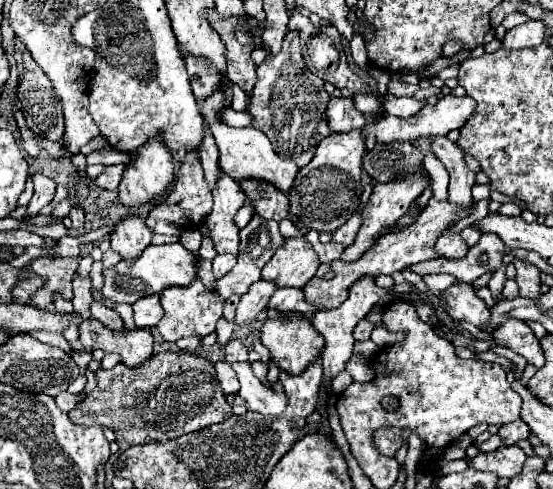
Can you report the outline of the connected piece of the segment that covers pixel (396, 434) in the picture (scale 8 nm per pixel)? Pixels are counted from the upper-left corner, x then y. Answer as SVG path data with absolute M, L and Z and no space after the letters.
M378 429L374 433L374 443L376 443L376 449L384 455L392 455L398 451L398 447L402 445L402 431L400 429Z

